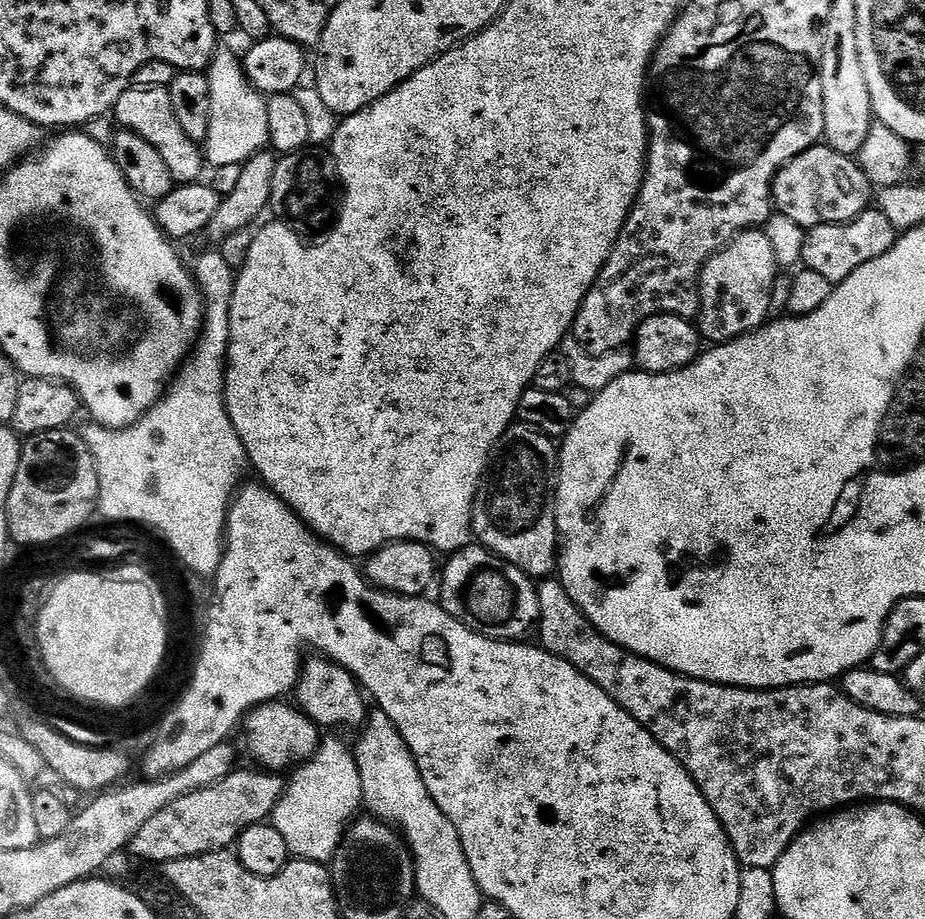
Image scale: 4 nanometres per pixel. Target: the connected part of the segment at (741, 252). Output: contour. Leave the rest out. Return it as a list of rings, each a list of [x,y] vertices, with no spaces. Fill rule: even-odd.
[[[749,230],[737,234],[718,254],[714,254],[707,262],[700,275],[700,315],[698,327],[700,335],[709,345],[728,344],[744,336],[747,332],[755,332],[763,328],[770,320],[770,298],[774,290],[774,282],[778,275],[778,265],[774,247],[764,230]]]

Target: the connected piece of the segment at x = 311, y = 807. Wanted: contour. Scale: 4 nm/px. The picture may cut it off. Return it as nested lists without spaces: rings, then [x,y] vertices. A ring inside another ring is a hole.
[[[324,738],[314,755],[303,761],[292,774],[292,777],[287,777],[284,793],[278,806],[274,806],[270,823],[282,838],[286,838],[286,846],[293,857],[331,861],[332,855],[340,848],[349,823],[357,819],[359,812],[356,811],[361,811],[364,802],[356,753],[340,740]]]

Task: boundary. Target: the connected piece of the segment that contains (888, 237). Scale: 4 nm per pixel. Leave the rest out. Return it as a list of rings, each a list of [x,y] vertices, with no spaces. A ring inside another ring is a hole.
[[[869,207],[858,218],[845,224],[823,224],[817,228],[805,231],[805,245],[802,246],[801,261],[803,267],[815,270],[827,278],[832,285],[841,284],[858,266],[866,266],[866,262],[874,262],[874,258],[882,258],[894,247],[898,233],[894,226],[890,226],[886,214],[882,214],[879,207]]]

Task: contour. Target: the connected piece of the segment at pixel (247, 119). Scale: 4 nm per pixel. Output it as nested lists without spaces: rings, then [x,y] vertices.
[[[217,51],[206,69],[210,82],[210,134],[202,151],[213,169],[233,164],[244,165],[251,156],[269,147],[266,130],[267,99],[248,80],[241,57],[232,52]]]

